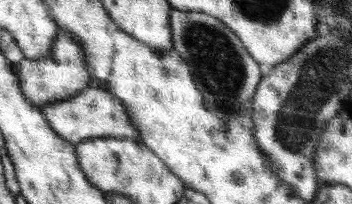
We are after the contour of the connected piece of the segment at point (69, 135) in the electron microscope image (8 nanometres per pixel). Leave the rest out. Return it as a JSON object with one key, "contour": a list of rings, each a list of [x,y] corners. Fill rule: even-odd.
{"contour":[[[92,86],[79,91],[69,99],[57,101],[55,104],[46,104],[39,109],[55,134],[72,146],[92,138],[115,137],[140,140],[140,132],[134,127],[123,102],[105,88]]]}

